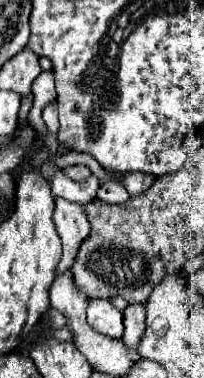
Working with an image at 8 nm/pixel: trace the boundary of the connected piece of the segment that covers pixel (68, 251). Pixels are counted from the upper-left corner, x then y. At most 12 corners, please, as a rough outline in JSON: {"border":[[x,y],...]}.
{"border":[[56,198],[52,218],[62,240],[58,272],[74,264],[90,234],[84,204]]}

